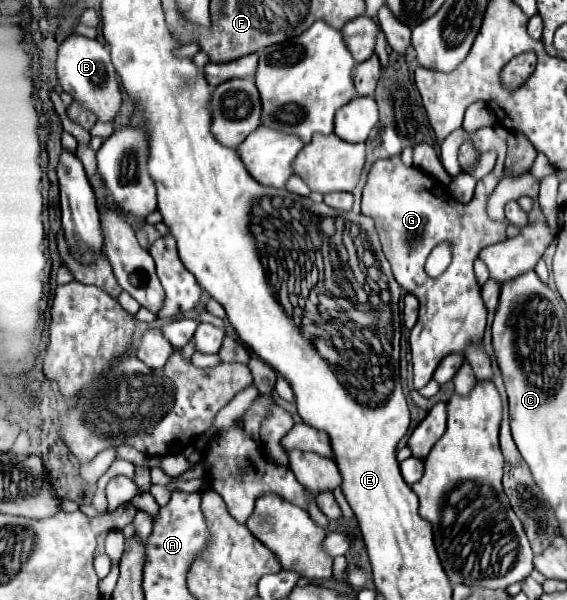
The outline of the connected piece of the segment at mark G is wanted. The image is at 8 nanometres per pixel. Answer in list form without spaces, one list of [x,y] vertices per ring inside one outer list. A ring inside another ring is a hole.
[[[399,156],[377,160],[369,170],[361,212],[375,220],[383,254],[387,256],[399,286],[421,300],[419,320],[409,336],[415,390],[421,390],[431,380],[441,358],[453,352],[465,354],[469,340],[479,342],[483,338],[487,308],[481,298],[481,286],[475,278],[474,261],[485,246],[507,238],[507,222],[493,222],[485,214],[485,202],[495,186],[495,176],[487,174],[477,182],[473,200],[469,204],[459,204],[449,194],[445,196],[443,186],[435,178],[429,178],[419,168],[407,168]],[[443,242],[449,244],[453,262],[439,280],[431,280],[423,270],[425,258]]]

